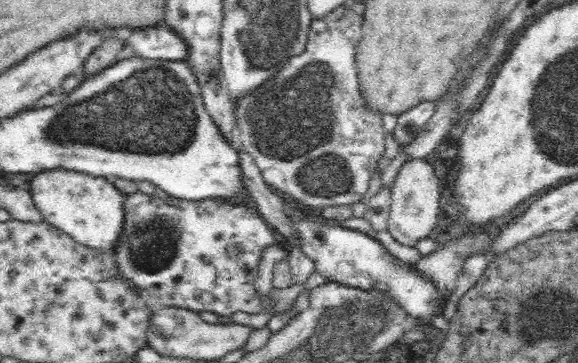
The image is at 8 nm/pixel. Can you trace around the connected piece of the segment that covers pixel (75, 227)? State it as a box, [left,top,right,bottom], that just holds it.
[30,165,124,252]

